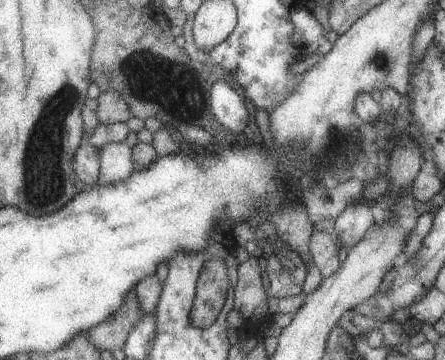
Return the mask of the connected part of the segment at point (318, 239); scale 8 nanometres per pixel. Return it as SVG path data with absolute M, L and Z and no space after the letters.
M313 231L310 236L309 251L312 263L317 266L321 277L331 275L340 266L339 244L334 235L324 231Z

